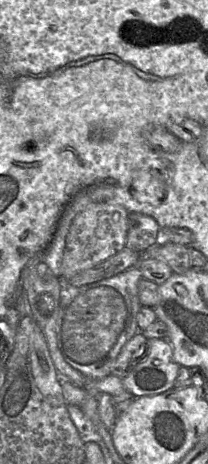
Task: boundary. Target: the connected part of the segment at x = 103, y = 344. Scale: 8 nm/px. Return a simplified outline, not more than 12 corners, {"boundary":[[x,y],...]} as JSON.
{"boundary":[[139,268],[63,285],[65,361],[110,375],[139,331]]}

